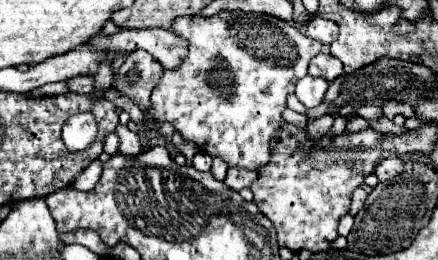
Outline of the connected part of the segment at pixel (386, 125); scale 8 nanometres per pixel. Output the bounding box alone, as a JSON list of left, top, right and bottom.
[368,116,406,134]

